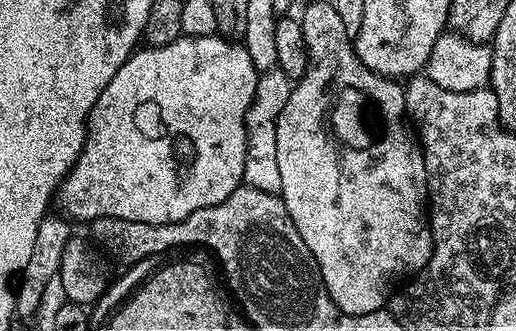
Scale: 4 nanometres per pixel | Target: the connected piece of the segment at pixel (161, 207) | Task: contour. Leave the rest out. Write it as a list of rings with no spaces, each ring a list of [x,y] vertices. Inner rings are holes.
[[[182,35],[178,41],[170,45],[154,45],[141,47],[126,56],[123,67],[115,71],[115,79],[107,83],[103,95],[95,99],[95,107],[91,107],[89,119],[85,127],[85,142],[77,162],[69,169],[69,174],[61,180],[55,194],[56,204],[61,204],[60,212],[74,222],[88,223],[95,219],[110,217],[111,219],[131,219],[135,223],[151,223],[166,225],[187,219],[195,211],[203,207],[211,207],[215,203],[223,203],[231,191],[235,191],[244,182],[243,163],[247,159],[247,135],[245,134],[245,116],[253,102],[259,71],[255,63],[251,63],[251,55],[244,44],[220,35],[212,37],[187,37]]]

